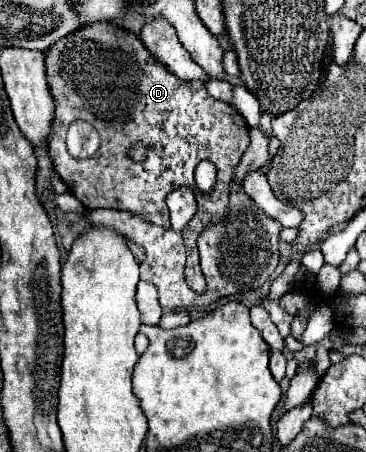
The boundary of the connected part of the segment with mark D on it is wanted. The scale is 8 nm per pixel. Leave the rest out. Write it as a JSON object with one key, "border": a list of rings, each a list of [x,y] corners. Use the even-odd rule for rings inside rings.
{"border":[[[95,22],[87,24],[85,28],[79,28],[61,40],[53,42],[45,52],[45,68],[47,68],[47,84],[55,102],[55,118],[51,122],[51,134],[47,138],[47,150],[53,160],[55,172],[61,176],[61,180],[67,184],[69,192],[87,208],[115,208],[125,210],[131,214],[141,216],[145,222],[157,224],[167,228],[169,226],[169,210],[165,204],[165,198],[169,192],[187,186],[195,192],[197,198],[197,214],[191,218],[191,222],[183,230],[185,248],[187,248],[187,266],[185,266],[185,280],[187,286],[195,292],[205,290],[205,278],[199,266],[199,250],[197,250],[197,238],[201,230],[209,224],[215,224],[225,218],[229,210],[229,184],[233,168],[237,166],[239,158],[249,146],[249,126],[243,122],[243,116],[227,102],[215,100],[207,96],[205,84],[193,84],[175,78],[153,54],[143,46],[139,36],[133,32],[113,24],[113,22]],[[85,120],[101,136],[101,146],[95,152],[95,156],[87,160],[77,160],[67,152],[65,146],[65,134],[69,124]],[[137,142],[143,144],[147,156],[141,162],[135,162],[129,156],[129,148]],[[201,160],[209,160],[217,166],[217,184],[211,194],[201,194],[193,180],[193,170]]]}

